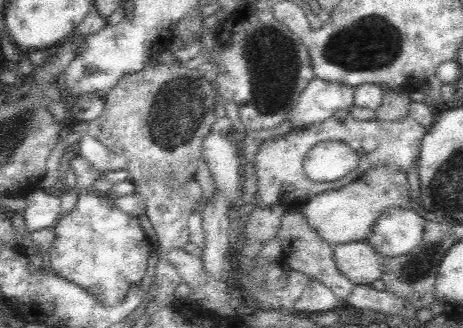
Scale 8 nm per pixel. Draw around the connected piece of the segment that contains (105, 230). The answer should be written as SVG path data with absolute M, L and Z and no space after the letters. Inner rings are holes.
M90 185L77 193L73 210L62 214L54 225L55 238L48 251L51 267L58 276L88 291L97 302L115 306L134 285L140 286L154 241L145 235L139 218L117 207L116 196L109 194L103 198Z

